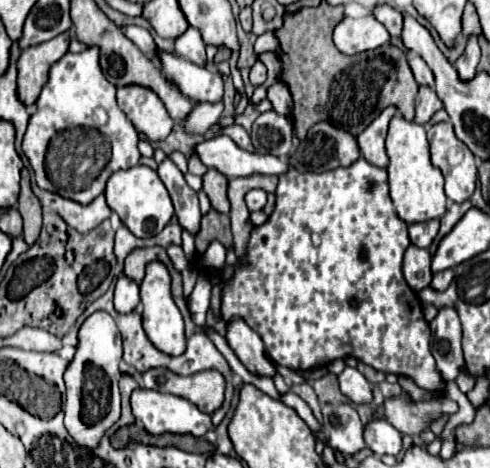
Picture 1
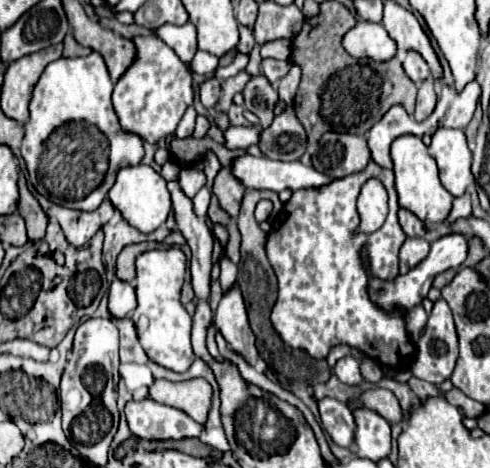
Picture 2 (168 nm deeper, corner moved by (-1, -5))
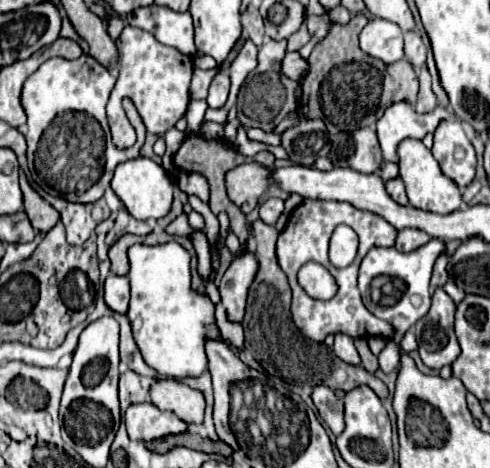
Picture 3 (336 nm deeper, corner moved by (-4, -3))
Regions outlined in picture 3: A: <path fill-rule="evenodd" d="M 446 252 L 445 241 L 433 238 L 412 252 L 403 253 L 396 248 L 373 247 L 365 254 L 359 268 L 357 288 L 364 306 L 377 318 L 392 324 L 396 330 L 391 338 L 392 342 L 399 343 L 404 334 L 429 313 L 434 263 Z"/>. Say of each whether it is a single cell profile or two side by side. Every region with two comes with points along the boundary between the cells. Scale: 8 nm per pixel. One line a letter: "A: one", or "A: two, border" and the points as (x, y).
A: one

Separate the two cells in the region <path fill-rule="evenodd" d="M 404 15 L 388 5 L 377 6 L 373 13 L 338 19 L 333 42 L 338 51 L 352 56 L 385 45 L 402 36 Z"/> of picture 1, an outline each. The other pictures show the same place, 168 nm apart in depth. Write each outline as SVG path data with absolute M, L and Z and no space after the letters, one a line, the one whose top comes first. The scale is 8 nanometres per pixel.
M384 4L374 8L373 14L384 25L393 40L398 40L402 36L404 15L399 10Z
M373 13L353 18L338 19L333 32L333 42L338 51L352 56L393 41L388 31Z

